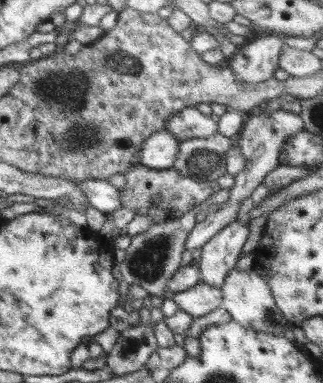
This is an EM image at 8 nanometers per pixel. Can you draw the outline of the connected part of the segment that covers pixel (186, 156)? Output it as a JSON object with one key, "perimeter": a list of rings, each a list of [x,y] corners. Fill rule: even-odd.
{"perimeter":[[[219,133],[206,139],[184,140],[173,169],[198,182],[217,181],[226,173],[225,159],[235,145],[235,138],[230,139]]]}

